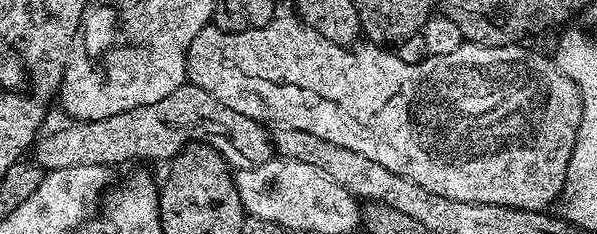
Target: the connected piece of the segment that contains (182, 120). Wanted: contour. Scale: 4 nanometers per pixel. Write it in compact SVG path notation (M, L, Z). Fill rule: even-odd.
M185 82L175 93L167 93L163 101L155 101L155 105L139 105L139 109L127 109L127 113L115 113L115 117L103 117L103 121L76 121L61 127L54 135L42 134L36 140L35 162L46 172L55 169L75 169L75 165L99 165L108 168L109 163L129 163L132 159L165 159L172 160L175 154L173 135L185 139L181 141L200 141L220 151L226 163L233 169L248 169L263 165L268 159L274 158L275 147L268 135L266 124L257 123L251 117L243 117L243 113L235 113L235 109L227 109L223 101L215 101L207 89L199 89L194 83Z

